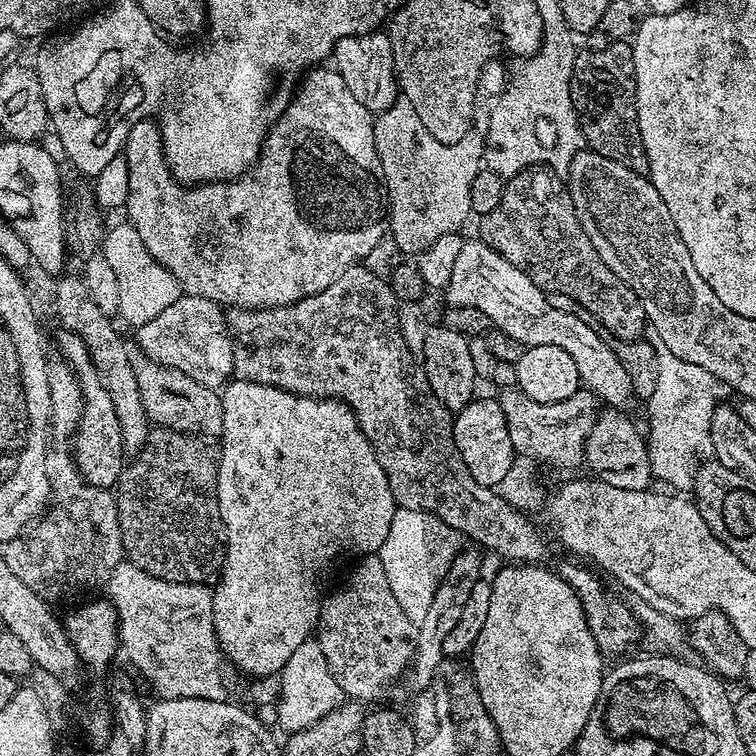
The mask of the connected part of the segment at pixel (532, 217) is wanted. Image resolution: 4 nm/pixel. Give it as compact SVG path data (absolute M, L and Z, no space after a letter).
M537 166L507 177L502 202L494 206L488 216L483 217L481 224L484 225L481 226L479 235L484 243L502 254L506 262L518 266L532 277L541 292L557 292L558 295L581 304L585 308L583 311L609 337L616 336L617 341L639 340L645 335L644 301L625 280L610 270L598 250L594 250L594 242L590 242L586 230L582 230L572 194L561 173Z

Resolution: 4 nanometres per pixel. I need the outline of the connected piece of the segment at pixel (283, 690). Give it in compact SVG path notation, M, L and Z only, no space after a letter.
M309 638L294 653L278 674L280 698L276 700L277 727L286 734L302 731L328 715L344 702L345 695L329 670L329 663L317 639Z

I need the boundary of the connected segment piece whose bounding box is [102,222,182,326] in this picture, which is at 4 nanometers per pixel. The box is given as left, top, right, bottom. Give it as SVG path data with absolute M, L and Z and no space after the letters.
M130 222L116 224L105 231L102 236L102 254L106 262L110 262L110 270L114 270L114 278L118 278L118 316L131 326L139 326L150 322L166 306L170 306L182 294L180 283L146 250L146 242L142 242L142 234Z

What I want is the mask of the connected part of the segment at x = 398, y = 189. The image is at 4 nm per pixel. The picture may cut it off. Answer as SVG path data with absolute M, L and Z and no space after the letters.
M397 98L384 112L374 120L374 142L378 146L378 154L382 158L384 183L388 185L388 207L390 209L390 240L404 252L419 254L438 240L442 235L451 232L459 233L468 216L473 215L470 202L470 190L474 186L474 178L479 174L484 158L484 136L479 131L468 133L466 142L443 144L422 126L422 118L418 118L418 110L410 106L410 102Z

